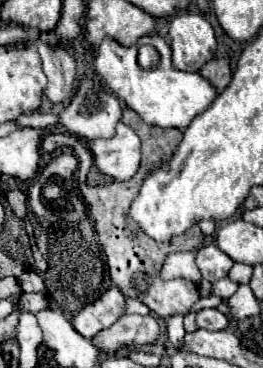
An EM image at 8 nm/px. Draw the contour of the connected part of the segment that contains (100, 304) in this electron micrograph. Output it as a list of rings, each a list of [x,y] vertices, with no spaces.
[[[112,286],[98,300],[84,304],[72,316],[72,328],[82,336],[92,338],[96,332],[112,326],[124,314],[124,300],[124,294]]]

